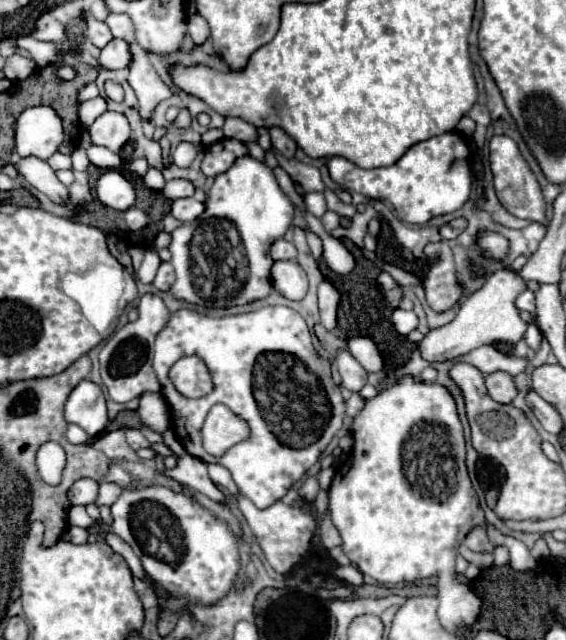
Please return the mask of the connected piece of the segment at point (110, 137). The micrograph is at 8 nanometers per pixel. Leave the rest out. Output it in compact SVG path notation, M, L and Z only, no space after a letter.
M106 111L88 127L88 135L92 145L100 145L114 153L120 153L120 149L130 139L130 125L122 113Z

